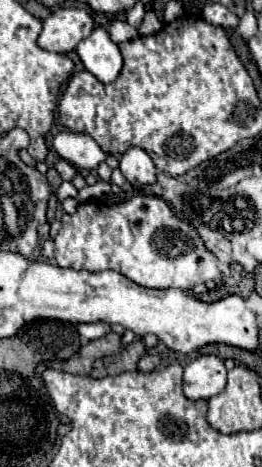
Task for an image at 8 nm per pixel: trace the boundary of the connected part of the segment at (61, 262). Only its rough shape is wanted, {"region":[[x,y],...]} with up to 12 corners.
{"region":[[155,195],[61,217],[59,267],[149,289],[221,281]]}

